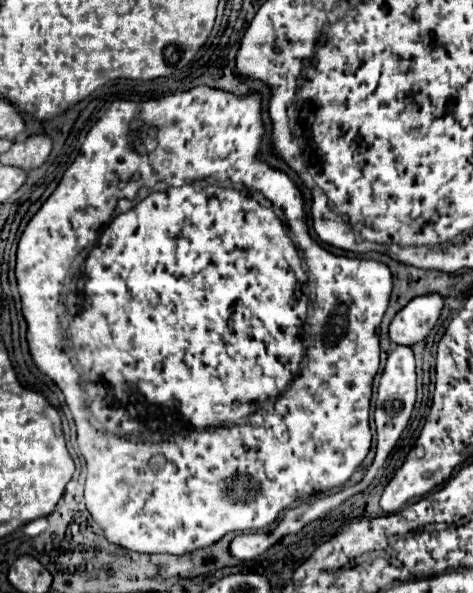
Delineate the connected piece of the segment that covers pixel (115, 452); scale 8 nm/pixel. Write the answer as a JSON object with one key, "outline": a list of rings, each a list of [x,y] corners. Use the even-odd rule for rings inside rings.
{"outline":[[[196,86],[196,88],[192,88],[192,90],[186,90],[186,92],[176,92],[176,94],[170,94],[170,96],[165,96],[165,97],[161,97],[161,98],[153,98],[153,99],[149,99],[149,100],[146,100],[146,101],[144,101],[144,104],[142,104],[142,102],[135,102],[135,101],[131,101],[131,100],[125,100],[125,99],[116,99],[116,100],[114,100],[114,101],[113,101],[113,102],[112,102],[112,106],[110,106],[110,108],[108,108],[108,110],[107,110],[107,111],[106,111],[106,112],[105,112],[105,114],[104,114],[104,116],[102,116],[102,118],[100,118],[100,119],[99,119],[99,120],[98,120],[98,122],[96,122],[96,124],[94,124],[94,126],[93,126],[93,127],[92,127],[92,128],[91,128],[91,130],[90,130],[90,131],[89,131],[89,132],[88,132],[88,134],[87,134],[87,136],[86,136],[86,140],[84,140],[84,144],[82,144],[82,148],[80,148],[80,154],[78,154],[78,156],[76,156],[76,160],[74,160],[74,162],[72,162],[72,164],[70,164],[70,166],[68,166],[68,170],[66,170],[66,172],[64,172],[64,178],[62,178],[62,180],[60,180],[60,184],[58,184],[58,186],[56,186],[56,190],[54,190],[54,192],[52,192],[52,194],[50,194],[50,196],[48,196],[48,200],[46,200],[46,202],[44,202],[44,204],[42,204],[42,206],[40,206],[40,210],[38,210],[38,212],[36,212],[36,214],[34,214],[34,216],[32,216],[32,218],[30,218],[30,222],[28,222],[28,226],[26,226],[26,228],[24,228],[24,232],[22,232],[22,236],[20,236],[20,240],[18,240],[18,252],[16,252],[16,282],[18,282],[18,292],[20,292],[20,300],[22,300],[22,312],[24,312],[24,320],[26,320],[26,324],[28,324],[28,330],[26,330],[26,340],[28,340],[28,348],[30,348],[30,356],[32,356],[32,360],[34,360],[34,364],[36,364],[36,368],[38,368],[38,370],[40,370],[40,372],[42,372],[42,374],[44,374],[44,376],[48,376],[48,378],[52,378],[52,380],[54,380],[54,384],[56,384],[56,386],[58,386],[58,388],[60,388],[60,390],[62,390],[62,394],[64,394],[64,396],[66,396],[66,404],[68,404],[68,408],[70,408],[70,412],[72,412],[72,416],[74,416],[74,422],[76,422],[76,432],[77,432],[77,443],[78,443],[78,448],[80,448],[80,452],[82,452],[82,456],[84,456],[84,460],[86,460],[86,484],[84,484],[84,502],[86,502],[86,508],[88,508],[88,512],[90,512],[90,514],[92,514],[92,518],[94,518],[94,522],[96,522],[96,524],[98,524],[98,526],[100,526],[100,528],[102,528],[102,530],[104,530],[104,536],[106,536],[106,540],[108,540],[108,542],[112,542],[112,544],[116,544],[116,546],[122,546],[122,548],[128,548],[128,550],[134,550],[134,552],[146,552],[146,554],[162,554],[162,552],[164,552],[164,554],[186,554],[186,552],[194,552],[194,550],[200,550],[200,548],[206,548],[206,546],[212,546],[212,544],[216,544],[216,542],[218,542],[218,540],[220,540],[220,538],[222,538],[222,536],[224,536],[224,534],[228,534],[228,532],[236,532],[236,534],[240,534],[240,532],[250,532],[250,530],[262,530],[262,528],[266,528],[266,526],[268,526],[268,524],[272,524],[272,522],[274,522],[274,520],[276,520],[276,518],[278,518],[278,514],[280,514],[280,512],[282,512],[282,510],[286,510],[286,508],[292,508],[292,506],[294,506],[294,504],[298,504],[298,502],[302,502],[302,500],[306,500],[306,498],[310,498],[310,496],[312,496],[312,494],[316,494],[316,492],[320,492],[320,490],[322,490],[322,492],[326,492],[326,490],[332,490],[332,488],[336,488],[336,486],[342,486],[342,484],[346,484],[346,482],[348,482],[348,480],[350,480],[350,476],[352,476],[352,470],[356,470],[356,468],[358,468],[358,466],[360,466],[360,464],[362,464],[362,460],[364,460],[364,458],[366,458],[366,454],[368,454],[368,450],[370,450],[370,426],[368,426],[368,414],[370,414],[370,398],[372,398],[372,382],[374,382],[374,376],[376,376],[376,372],[378,372],[378,366],[380,366],[380,340],[378,340],[378,330],[380,330],[380,322],[382,322],[382,316],[384,316],[384,312],[386,312],[386,308],[388,308],[388,300],[390,300],[390,292],[392,292],[392,274],[390,274],[390,270],[388,270],[388,266],[386,266],[386,264],[382,264],[382,262],[376,262],[376,260],[360,260],[360,258],[348,258],[348,256],[336,256],[336,254],[332,254],[332,252],[330,252],[330,250],[326,250],[326,248],[324,248],[324,246],[320,246],[320,244],[318,244],[318,242],[316,242],[316,240],[314,240],[314,238],[312,238],[312,236],[310,236],[310,228],[308,228],[308,220],[306,220],[306,204],[304,204],[304,198],[302,198],[302,194],[300,194],[300,190],[298,190],[298,186],[296,186],[296,184],[294,184],[294,180],[292,180],[292,178],[290,178],[290,176],[288,176],[288,174],[286,174],[286,172],[282,172],[282,170],[276,170],[276,168],[272,168],[272,166],[270,166],[270,164],[266,164],[266,162],[264,162],[264,160],[262,160],[262,158],[260,158],[260,144],[262,144],[262,138],[264,138],[264,134],[266,134],[266,128],[264,128],[264,122],[262,122],[262,114],[260,114],[260,112],[262,112],[262,94],[260,94],[260,92],[250,92],[250,94],[244,94],[244,96],[238,96],[238,94],[234,94],[234,92],[228,92],[228,90],[218,90],[218,88],[210,88],[210,86]],[[164,174],[166,174],[166,182],[168,182],[168,184],[182,184],[182,182],[188,182],[188,180],[202,180],[202,178],[204,178],[204,176],[218,176],[218,182],[220,182],[220,184],[224,184],[224,186],[234,186],[234,188],[224,188],[224,186],[198,186],[198,184],[200,184],[200,182],[192,182],[192,184],[184,184],[184,186],[180,186],[180,188],[176,188],[176,186],[170,186],[170,188],[168,188],[168,190],[166,190],[166,192],[154,192],[154,190],[152,190],[152,192],[150,192],[150,194],[148,194],[148,196],[146,196],[146,198],[142,198],[142,200],[138,200],[138,202],[136,202],[136,204],[134,204],[134,206],[132,206],[132,208],[130,208],[130,210],[128,210],[128,212],[122,212],[122,214],[118,214],[118,216],[116,216],[116,218],[114,218],[114,220],[112,220],[112,222],[110,222],[110,224],[108,224],[108,220],[110,220],[110,218],[112,218],[112,214],[114,214],[114,208],[116,208],[116,202],[118,202],[118,200],[120,200],[120,198],[134,198],[134,196],[136,196],[136,194],[138,194],[138,190],[140,190],[140,186],[146,186],[146,188],[152,188],[152,186],[154,186],[154,184],[156,184],[156,182],[158,182],[158,180],[160,180],[160,178],[164,178]],[[252,192],[262,192],[262,194],[264,194],[264,198],[266,198],[266,200],[270,200],[270,202],[272,202],[272,204],[274,204],[274,206],[276,206],[276,208],[280,208],[280,210],[282,210],[282,212],[284,212],[284,216],[286,216],[286,220],[288,220],[288,224],[290,224],[290,228],[292,228],[292,232],[294,232],[294,242],[296,242],[296,244],[294,244],[294,242],[292,242],[292,238],[290,238],[290,234],[288,234],[288,226],[286,226],[286,224],[282,224],[282,220],[280,220],[280,218],[278,218],[278,216],[276,216],[276,214],[274,214],[274,210],[272,210],[272,208],[270,208],[270,206],[264,206],[264,204],[260,204],[260,202],[256,202],[256,200],[254,200],[254,198],[252,198],[252,196],[250,196],[250,194],[252,194]],[[94,242],[96,242],[96,246],[94,246],[94,248],[92,248],[92,250],[90,250],[90,254],[88,254],[88,258],[86,258],[86,260],[84,260],[84,264],[82,264],[82,266],[84,266],[84,270],[82,270],[82,276],[80,276],[80,283],[78,283],[78,284],[79,284],[79,286],[80,286],[80,287],[81,287],[81,292],[80,292],[80,293],[79,293],[79,295],[78,295],[78,297],[77,297],[77,302],[76,302],[76,303],[72,303],[72,304],[71,304],[71,305],[70,305],[70,295],[69,295],[69,293],[67,293],[67,289],[66,289],[66,291],[65,291],[65,292],[64,292],[64,282],[66,282],[66,278],[68,278],[68,276],[70,276],[70,274],[74,274],[74,272],[76,272],[76,264],[78,264],[78,254],[80,254],[80,252],[82,252],[82,250],[86,250],[86,248],[90,248],[90,246],[92,246],[92,244],[94,244]],[[296,246],[298,246],[298,248],[300,248],[300,252],[302,252],[302,258],[304,258],[304,264],[306,264],[306,270],[308,270],[308,278],[306,278],[306,272],[304,272],[304,268],[302,268],[302,258],[300,258],[300,254],[298,254],[298,248],[296,248]],[[308,282],[314,282],[314,286],[312,286],[312,290],[314,290],[314,296],[312,296],[312,310],[310,310],[310,316],[308,316],[308,288],[310,288],[310,286],[308,286]],[[226,424],[238,424],[238,426],[232,426],[232,428],[224,428],[224,430],[226,430],[226,432],[222,432],[222,434],[218,434],[218,432],[212,432],[212,430],[210,430],[210,432],[206,432],[206,428],[210,428],[210,426],[226,426]],[[184,428],[194,428],[194,430],[202,430],[202,432],[184,432],[184,436],[174,436],[174,434],[180,434],[180,432],[182,432],[182,430],[184,430]]]}

